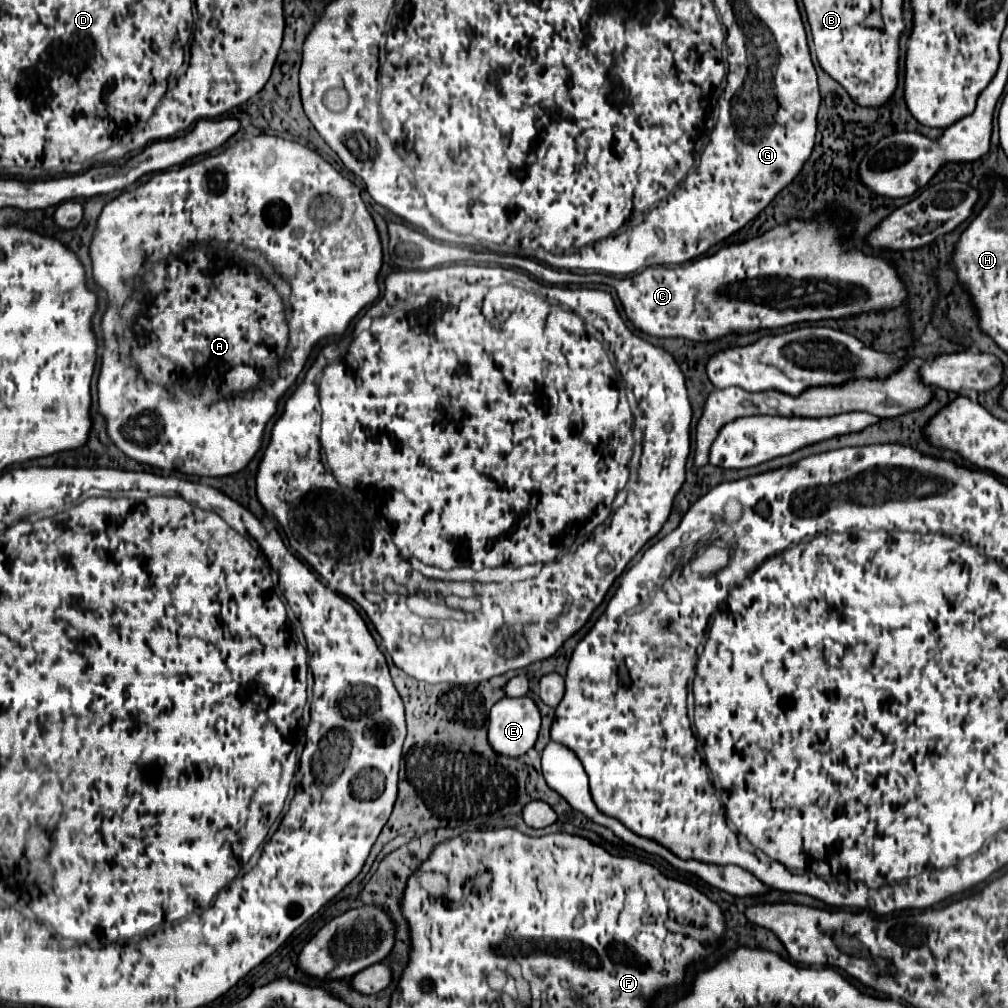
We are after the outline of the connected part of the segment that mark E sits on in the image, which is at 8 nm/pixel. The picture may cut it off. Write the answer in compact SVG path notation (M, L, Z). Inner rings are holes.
M529 696L501 698L489 714L489 744L505 756L523 756L537 742L541 714Z

